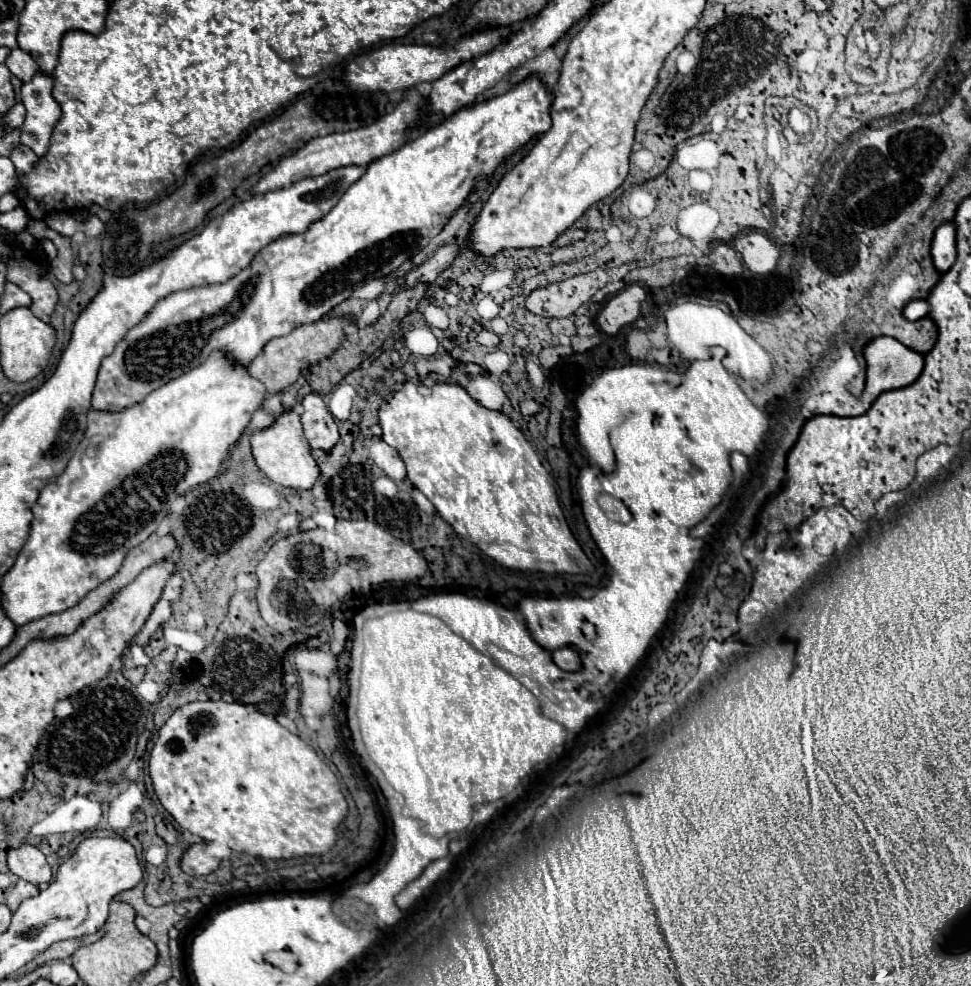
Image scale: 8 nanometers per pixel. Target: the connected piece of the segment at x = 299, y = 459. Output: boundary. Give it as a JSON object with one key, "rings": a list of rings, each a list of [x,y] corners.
{"rings":[[[285,411],[271,427],[255,433],[251,437],[251,449],[253,449],[253,457],[257,467],[277,485],[281,487],[291,487],[297,491],[305,491],[311,489],[317,483],[319,477],[319,467],[315,463],[315,459],[311,457],[311,449],[309,443],[303,435],[303,427],[299,421],[299,413]]]}

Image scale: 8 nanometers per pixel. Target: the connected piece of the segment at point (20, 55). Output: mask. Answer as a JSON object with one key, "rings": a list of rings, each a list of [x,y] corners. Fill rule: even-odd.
{"rings":[[[15,47],[11,51],[11,55],[7,59],[7,67],[21,81],[31,81],[33,75],[37,73],[37,61],[33,61],[33,57],[29,57],[29,53],[25,53],[19,47]]]}

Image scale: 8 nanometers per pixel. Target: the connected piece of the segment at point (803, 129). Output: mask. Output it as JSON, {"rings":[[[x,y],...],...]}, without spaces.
{"rings":[[[793,109],[793,111],[789,113],[789,123],[791,123],[793,131],[795,131],[795,133],[799,133],[799,135],[809,133],[809,129],[811,129],[809,117],[807,117],[803,111],[799,111],[799,109]]]}

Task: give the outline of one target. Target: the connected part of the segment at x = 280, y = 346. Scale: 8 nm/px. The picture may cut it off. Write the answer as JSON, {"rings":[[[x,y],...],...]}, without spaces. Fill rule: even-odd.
{"rings":[[[327,315],[325,319],[319,319],[315,323],[301,325],[297,329],[293,329],[291,333],[269,341],[263,347],[263,351],[249,363],[249,373],[253,377],[261,379],[271,393],[279,393],[281,389],[293,385],[303,369],[317,365],[325,357],[331,357],[345,341],[345,337],[347,337],[345,329],[351,325],[353,325],[351,317],[331,317],[331,315]]]}

